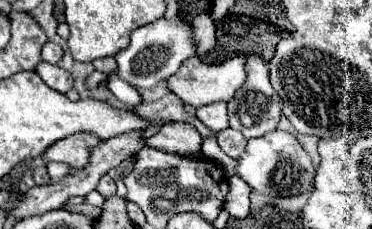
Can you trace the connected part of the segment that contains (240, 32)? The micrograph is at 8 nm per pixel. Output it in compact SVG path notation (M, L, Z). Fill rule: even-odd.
M226 17L218 23L218 33L216 33L216 47L206 53L206 61L210 63L210 55L212 55L212 63L228 59L232 55L248 55L248 53L258 53L264 63L270 63L270 57L274 55L276 43L280 41L280 29L258 21L250 23L244 17Z

